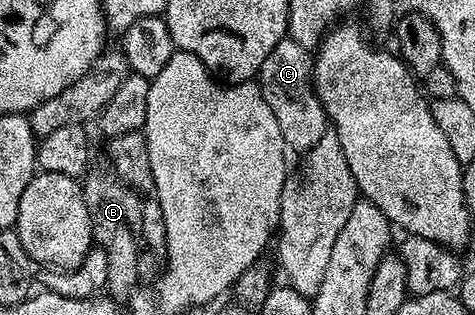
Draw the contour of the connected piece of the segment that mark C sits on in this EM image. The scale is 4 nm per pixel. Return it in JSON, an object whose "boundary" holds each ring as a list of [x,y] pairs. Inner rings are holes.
{"boundary":[[[286,37],[275,45],[275,49],[271,49],[267,61],[263,61],[259,76],[261,92],[267,105],[271,105],[271,113],[275,113],[275,121],[279,121],[286,144],[298,153],[308,151],[327,130],[327,116],[313,86],[314,62],[310,48]]]}

